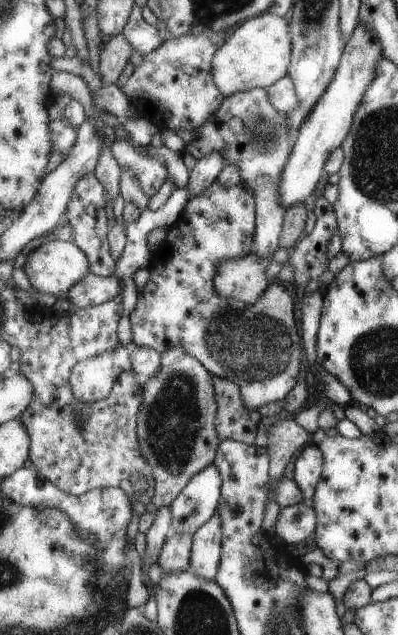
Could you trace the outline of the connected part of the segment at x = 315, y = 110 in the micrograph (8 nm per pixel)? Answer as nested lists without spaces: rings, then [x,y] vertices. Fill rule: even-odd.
[[[363,22],[357,23],[345,42],[339,66],[334,71],[332,80],[326,85],[324,92],[308,112],[306,121],[296,132],[295,144],[281,173],[277,189],[283,210],[292,203],[308,203],[312,198],[314,186],[323,172],[327,158],[336,148],[340,148],[350,132],[368,85],[375,78],[375,69],[380,57],[381,42],[376,38],[376,34]]]

